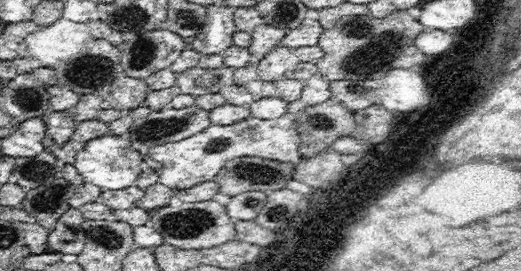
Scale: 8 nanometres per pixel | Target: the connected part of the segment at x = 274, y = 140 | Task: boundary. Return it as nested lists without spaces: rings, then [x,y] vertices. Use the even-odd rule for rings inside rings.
[[[318,71],[305,82],[300,98],[289,102],[286,113],[279,118],[253,119],[253,129],[251,129],[251,116],[231,125],[210,124],[207,129],[187,139],[151,147],[147,154],[162,163],[158,182],[175,191],[189,189],[201,181],[213,180],[230,159],[246,156],[273,159],[296,166],[303,158],[300,153],[300,135],[296,129],[297,117],[307,106],[319,105],[332,96],[330,81]]]

